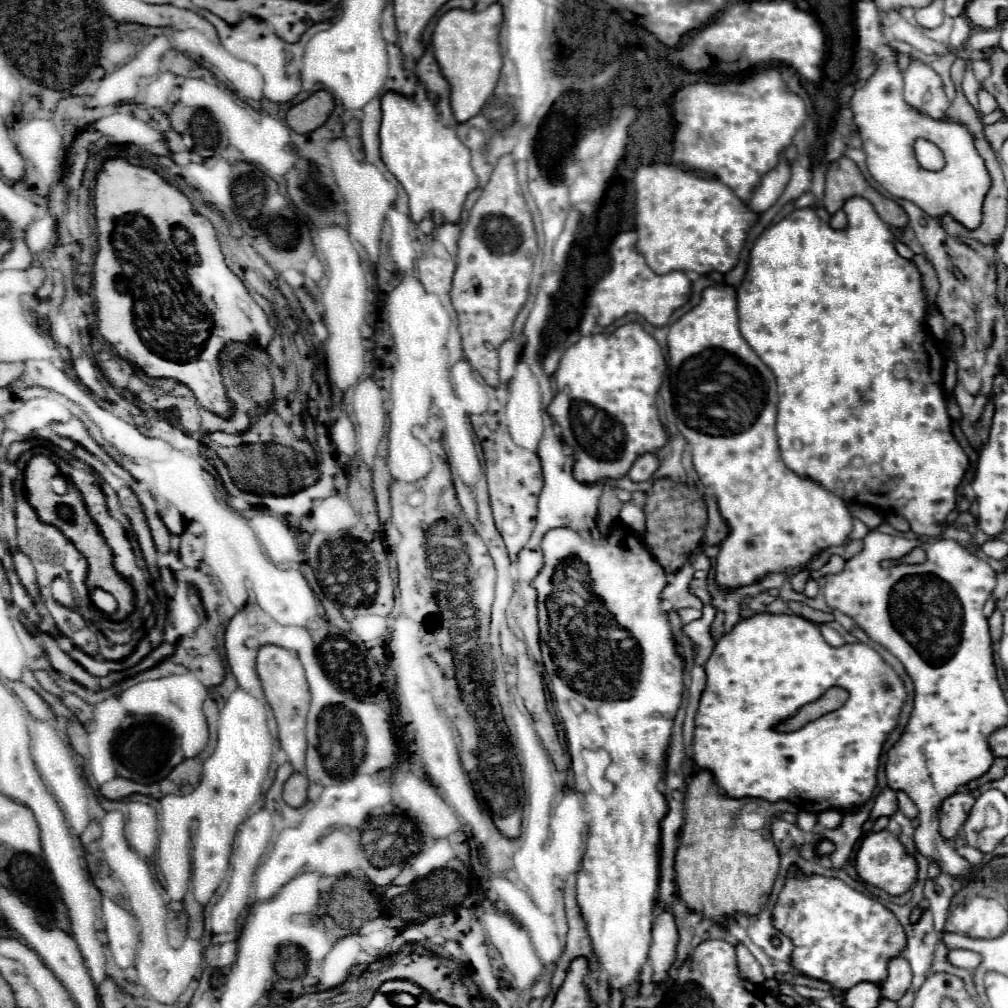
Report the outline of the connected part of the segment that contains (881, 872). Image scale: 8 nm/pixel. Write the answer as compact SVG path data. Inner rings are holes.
M886 829L878 831L878 833L866 833L864 839L860 841L860 849L856 853L856 873L866 883L884 889L890 895L902 895L914 885L916 871L918 871L918 867L916 867L914 857L910 857L906 853L906 849L902 853L902 843Z

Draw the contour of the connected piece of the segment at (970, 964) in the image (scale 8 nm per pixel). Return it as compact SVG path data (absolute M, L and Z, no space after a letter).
M956 949L956 951L948 951L948 961L954 967L962 967L962 969L976 969L980 965L980 955L976 955L974 951L964 951L964 949Z

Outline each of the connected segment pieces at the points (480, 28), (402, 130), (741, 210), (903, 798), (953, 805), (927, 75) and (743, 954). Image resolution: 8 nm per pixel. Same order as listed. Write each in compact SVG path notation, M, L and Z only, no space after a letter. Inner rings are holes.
M492 3L482 11L450 9L446 11L434 29L432 49L434 57L452 85L450 105L460 123L478 115L486 99L492 95L502 69L502 55L498 45L498 33L502 23L500 3Z
M386 91L382 95L380 153L386 169L406 189L414 221L424 219L432 211L440 211L444 221L458 223L466 195L478 187L478 179L470 165L470 149L452 127L440 121L436 105L438 101L434 97L416 103L400 93Z
M660 163L642 165L636 171L638 251L644 255L648 267L660 275L670 271L728 273L738 261L748 229L758 219L728 185L718 179L696 177L696 173Z
M896 791L896 797L898 797L898 809L908 817L908 819L914 819L918 815L918 807L914 805L914 801L904 793L904 791Z
M970 793L950 795L940 807L940 835L944 839L954 839L962 825L968 819L968 813L974 805L974 797Z
M910 59L904 71L904 99L908 105L942 119L950 107L940 75L920 59Z
M744 945L736 947L736 955L738 955L738 969L740 969L740 975L744 975L744 979L748 979L752 983L764 983L766 981L760 963L754 959L754 955Z

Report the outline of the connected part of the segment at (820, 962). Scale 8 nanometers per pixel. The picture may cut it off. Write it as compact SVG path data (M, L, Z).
M792 865L784 889L772 909L772 925L794 943L794 967L814 979L828 981L846 991L860 981L884 983L888 959L900 955L906 947L906 935L900 921L878 901L848 887L836 877L804 875Z

